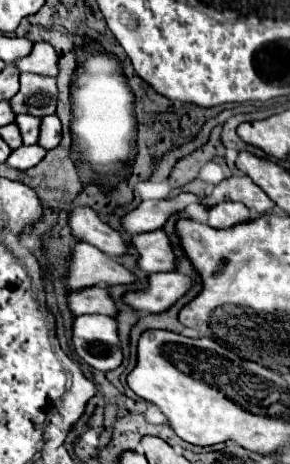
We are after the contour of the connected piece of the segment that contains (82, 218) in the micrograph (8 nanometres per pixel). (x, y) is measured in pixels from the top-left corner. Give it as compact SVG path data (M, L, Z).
M87 205L75 207L69 213L67 221L71 227L71 235L75 239L85 241L111 257L119 257L125 253L125 243L123 243L121 235L117 231L113 231L107 223L103 223L91 207L87 207Z

